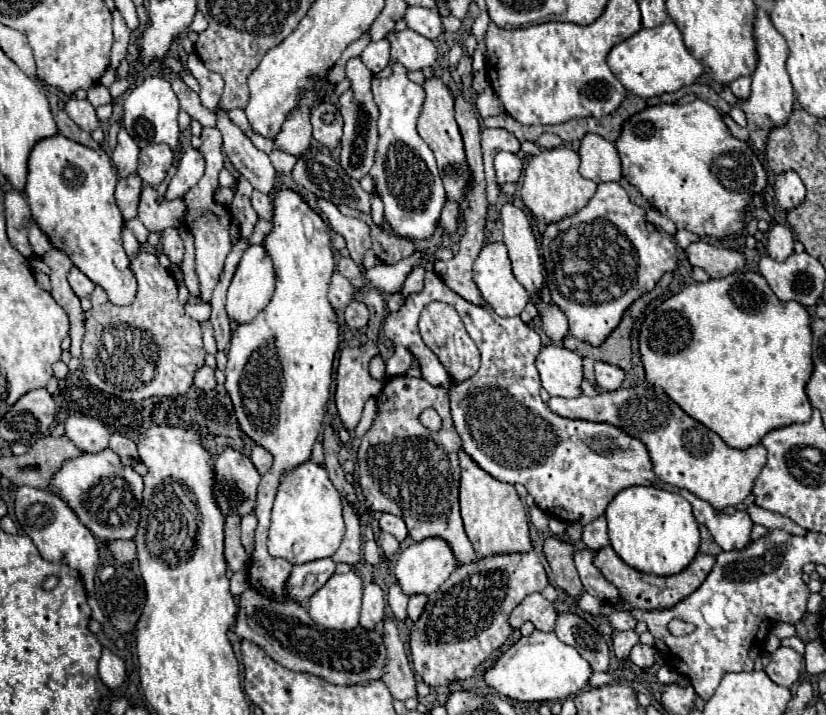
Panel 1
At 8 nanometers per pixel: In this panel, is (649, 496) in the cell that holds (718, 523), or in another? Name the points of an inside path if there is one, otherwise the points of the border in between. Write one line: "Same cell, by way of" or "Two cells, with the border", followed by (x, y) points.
Two cells, with the border (668, 487), (669, 491), (681, 494), (690, 502), (694, 518), (700, 526)

